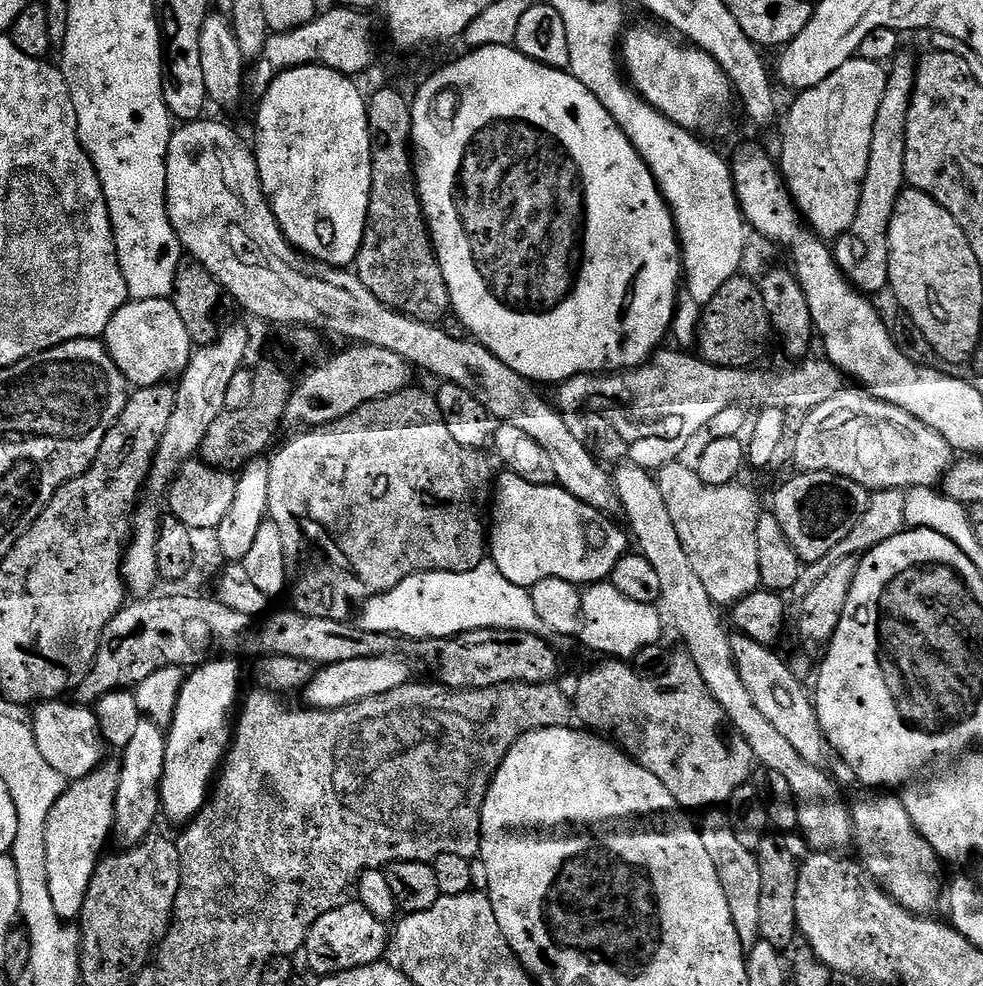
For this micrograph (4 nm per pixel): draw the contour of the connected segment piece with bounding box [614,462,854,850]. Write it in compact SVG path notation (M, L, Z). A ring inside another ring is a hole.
M624 462L617 468L620 469L614 472L616 492L619 494L623 513L628 514L628 522L632 526L632 528L630 527L631 535L634 537L635 543L636 540L640 543L639 555L645 556L654 566L654 570L658 570L658 579L662 582L663 603L668 603L668 608L672 611L677 626L680 627L680 636L684 639L685 646L688 647L685 648L687 655L692 657L694 666L698 666L712 696L723 706L724 712L727 713L728 719L731 720L734 727L750 742L753 757L759 763L761 760L766 767L770 768L769 770L775 770L782 774L789 782L790 790L796 798L799 831L804 832L805 838L813 844L811 847L816 850L844 850L847 844L849 847L854 840L852 813L847 803L844 805L836 801L835 782L820 769L823 767L819 763L802 758L802 754L798 754L798 750L794 750L794 746L790 746L790 742L772 725L770 718L766 718L766 714L762 714L762 710L758 710L754 698L750 696L750 690L746 690L746 682L742 682L742 678L738 674L729 625L726 620L726 625L724 625L724 620L720 617L721 609L710 598L706 586L702 584L702 578L698 578L698 570L694 570L694 566L686 554L686 546L682 546L682 538L678 538L678 530L674 528L674 518L670 518L670 510L666 510L666 498L662 498L659 479L649 469L640 468L637 464Z

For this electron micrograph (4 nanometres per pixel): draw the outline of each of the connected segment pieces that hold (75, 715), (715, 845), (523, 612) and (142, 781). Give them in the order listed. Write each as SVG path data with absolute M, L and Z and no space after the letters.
M57 698L37 703L34 708L36 721L32 720L30 725L33 734L36 736L38 748L46 761L50 762L50 766L54 770L58 770L58 774L64 776L65 781L73 782L90 775L99 767L106 756L106 753L104 753L106 744L100 735L100 719L96 717L95 711L88 706L77 706L75 703L73 703L74 705L63 704L64 702L63 699Z
M708 810L703 813L704 821L699 821L700 837L706 846L710 858L714 858L714 870L722 878L722 888L726 890L726 902L730 905L730 914L734 917L734 926L742 938L742 946L752 949L761 941L758 917L760 899L762 899L762 874L758 871L755 851L747 848L738 840L734 832L731 815L724 810Z
M491 562L469 572L419 572L394 586L389 592L372 596L363 605L359 627L367 632L387 632L423 642L450 640L480 628L505 628L511 632L536 632L541 627L532 593L514 586Z
M141 718L138 722L138 731L134 733L134 738L122 750L120 760L121 782L118 784L116 800L116 821L114 836L121 840L121 845L131 846L139 844L141 840L148 839L152 828L156 824L156 819L161 819L162 805L160 802L160 783L164 777L164 759L166 758L166 746L168 738L165 729L161 725L155 724L153 720Z

